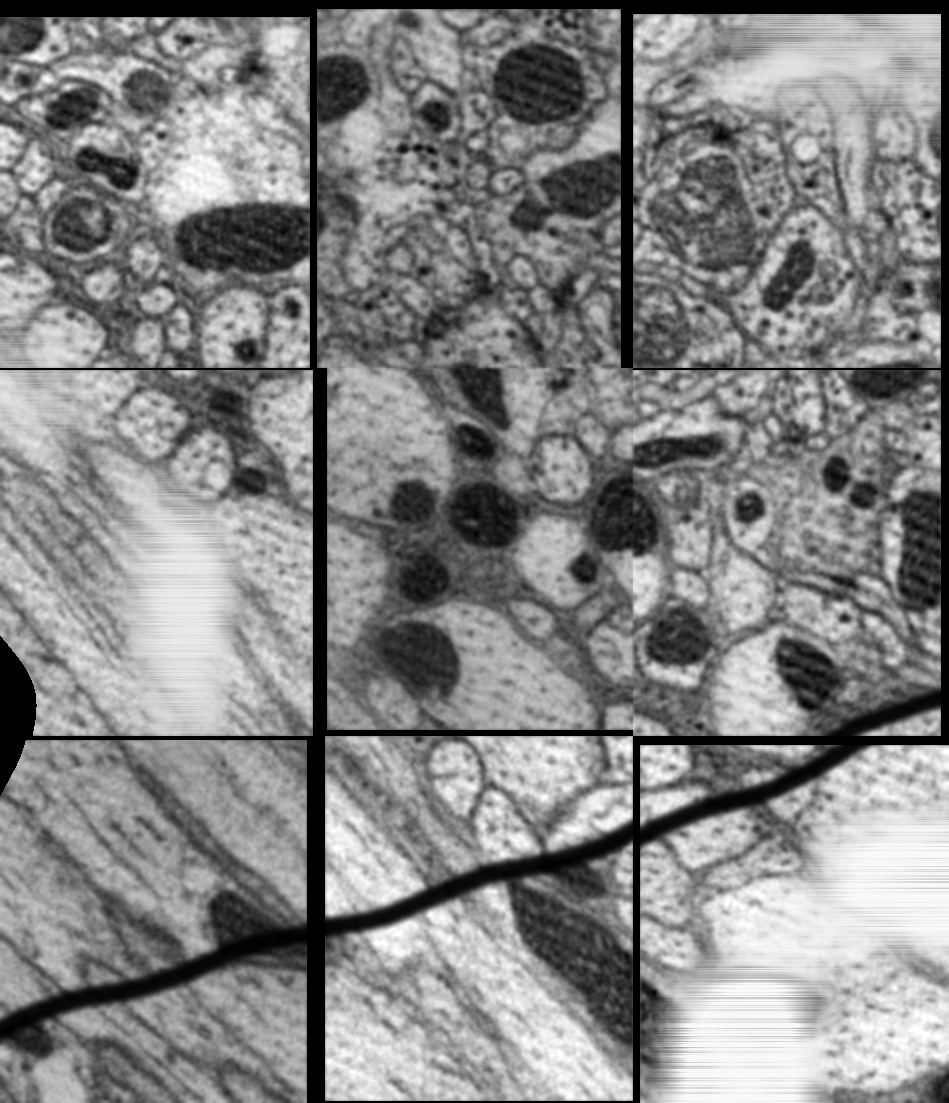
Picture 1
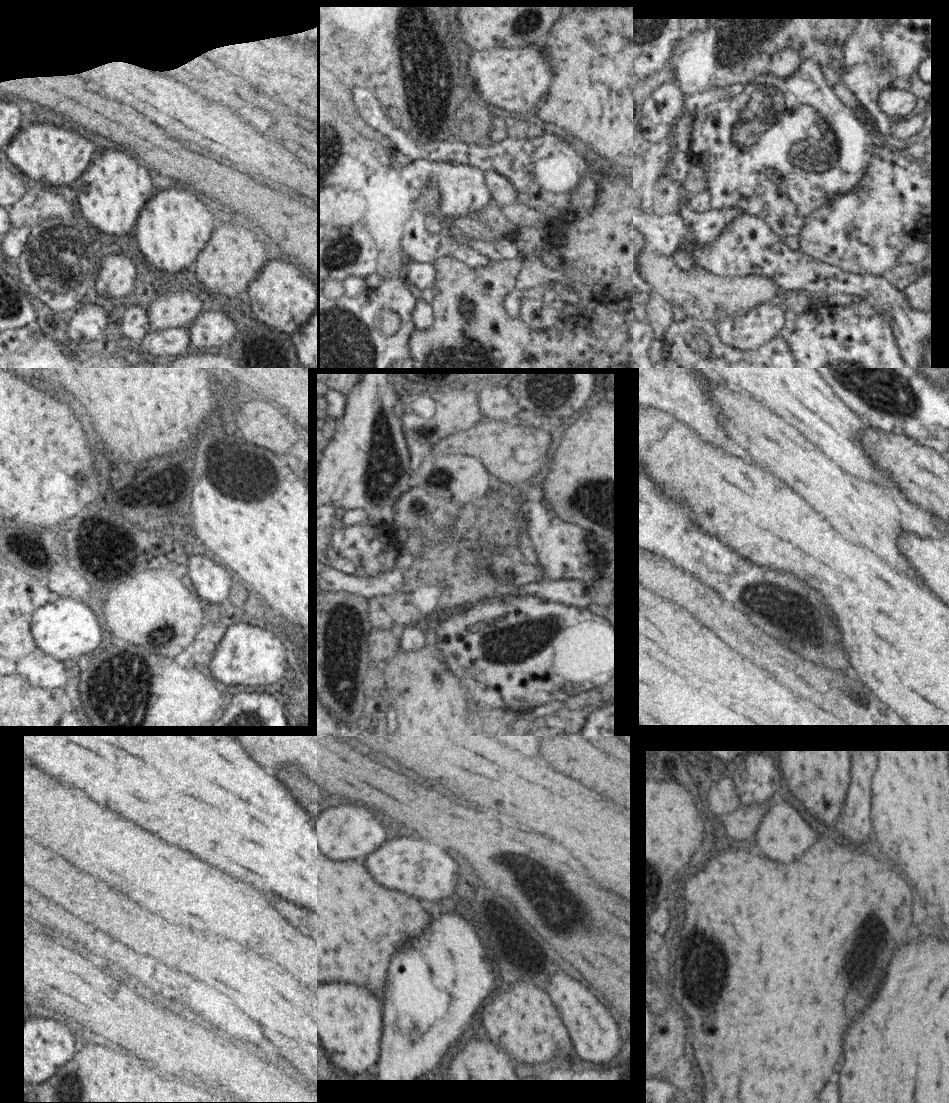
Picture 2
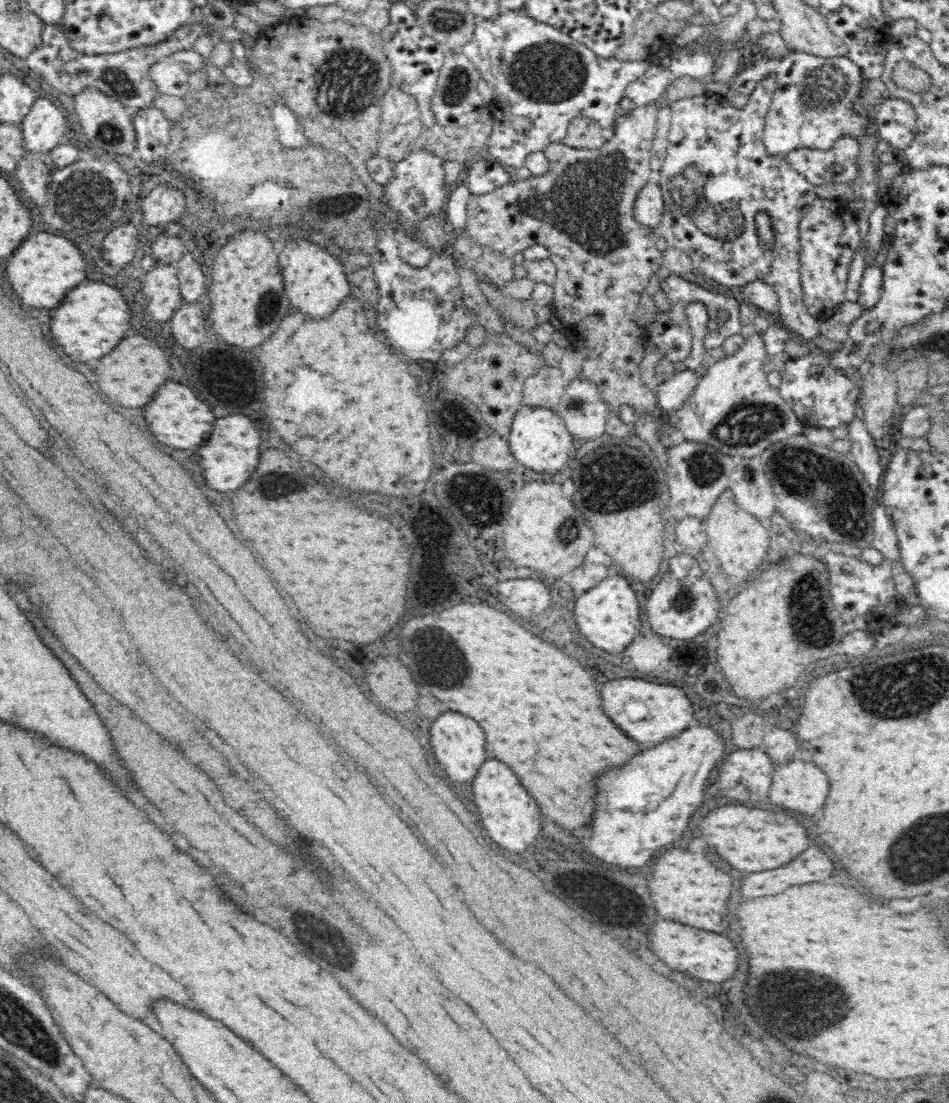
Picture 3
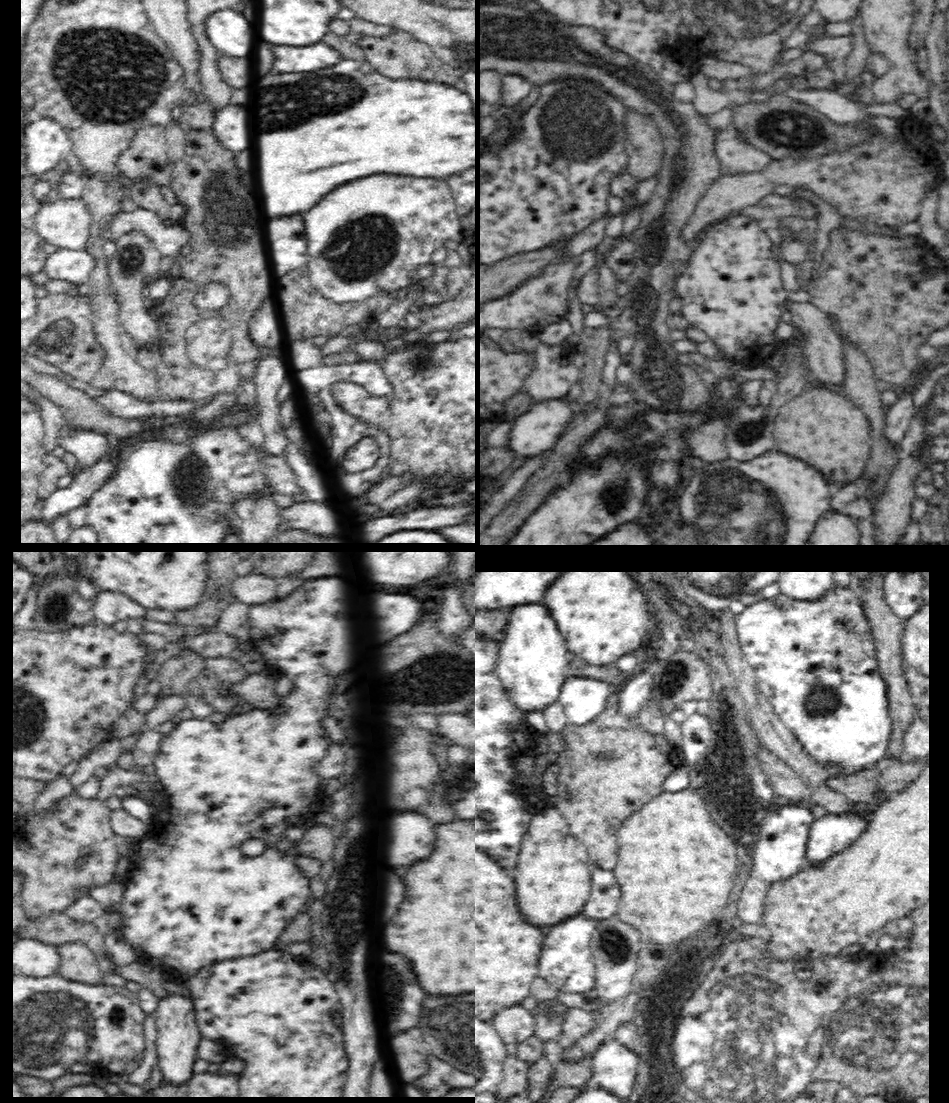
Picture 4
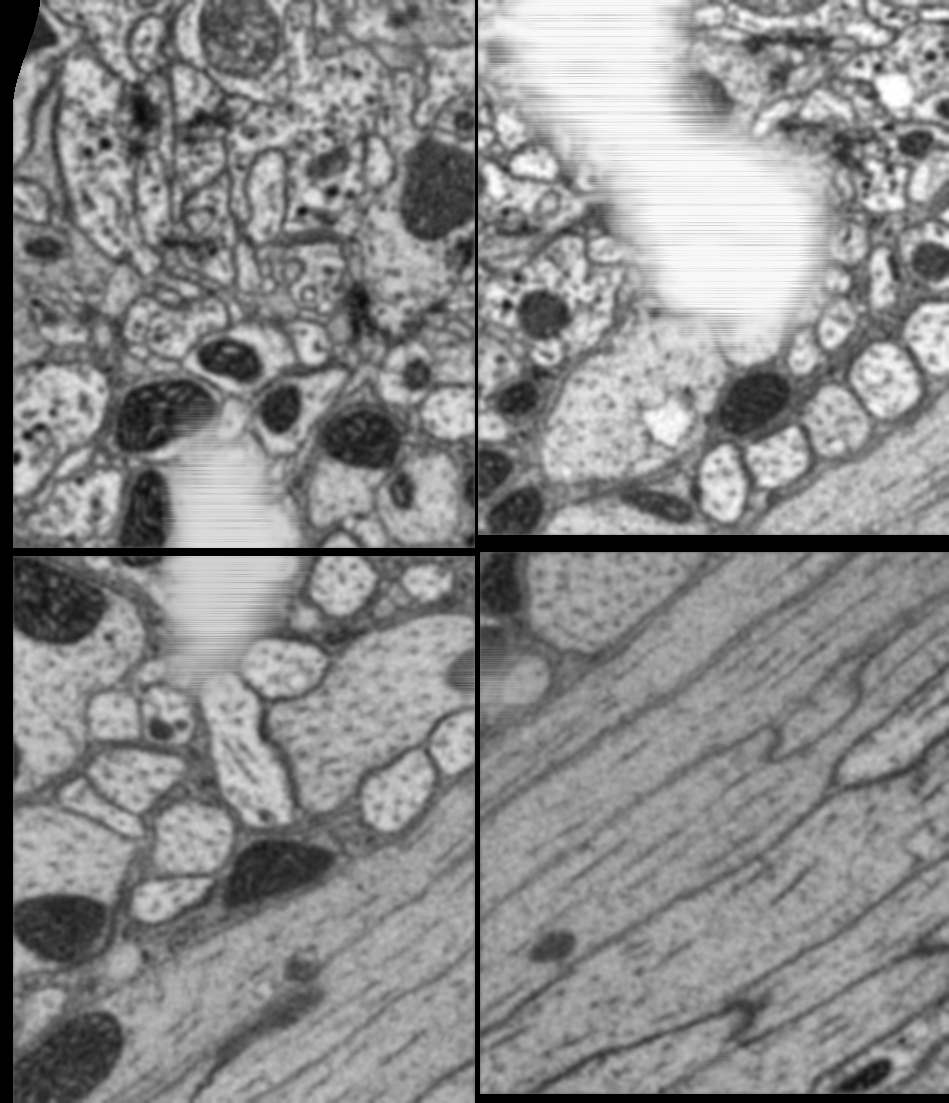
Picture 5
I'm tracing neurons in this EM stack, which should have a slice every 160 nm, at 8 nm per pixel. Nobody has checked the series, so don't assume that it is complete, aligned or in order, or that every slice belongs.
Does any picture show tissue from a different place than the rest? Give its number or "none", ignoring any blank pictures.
4

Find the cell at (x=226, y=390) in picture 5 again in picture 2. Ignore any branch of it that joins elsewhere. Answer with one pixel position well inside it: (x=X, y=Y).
(x=367, y=465)

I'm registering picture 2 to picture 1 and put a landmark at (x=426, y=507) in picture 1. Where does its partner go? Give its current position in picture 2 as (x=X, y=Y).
(x=91, y=490)

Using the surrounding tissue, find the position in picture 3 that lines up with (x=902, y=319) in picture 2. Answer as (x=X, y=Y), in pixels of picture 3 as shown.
(x=915, y=279)

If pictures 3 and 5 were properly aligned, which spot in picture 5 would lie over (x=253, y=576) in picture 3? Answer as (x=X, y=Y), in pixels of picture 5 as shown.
(x=691, y=609)

